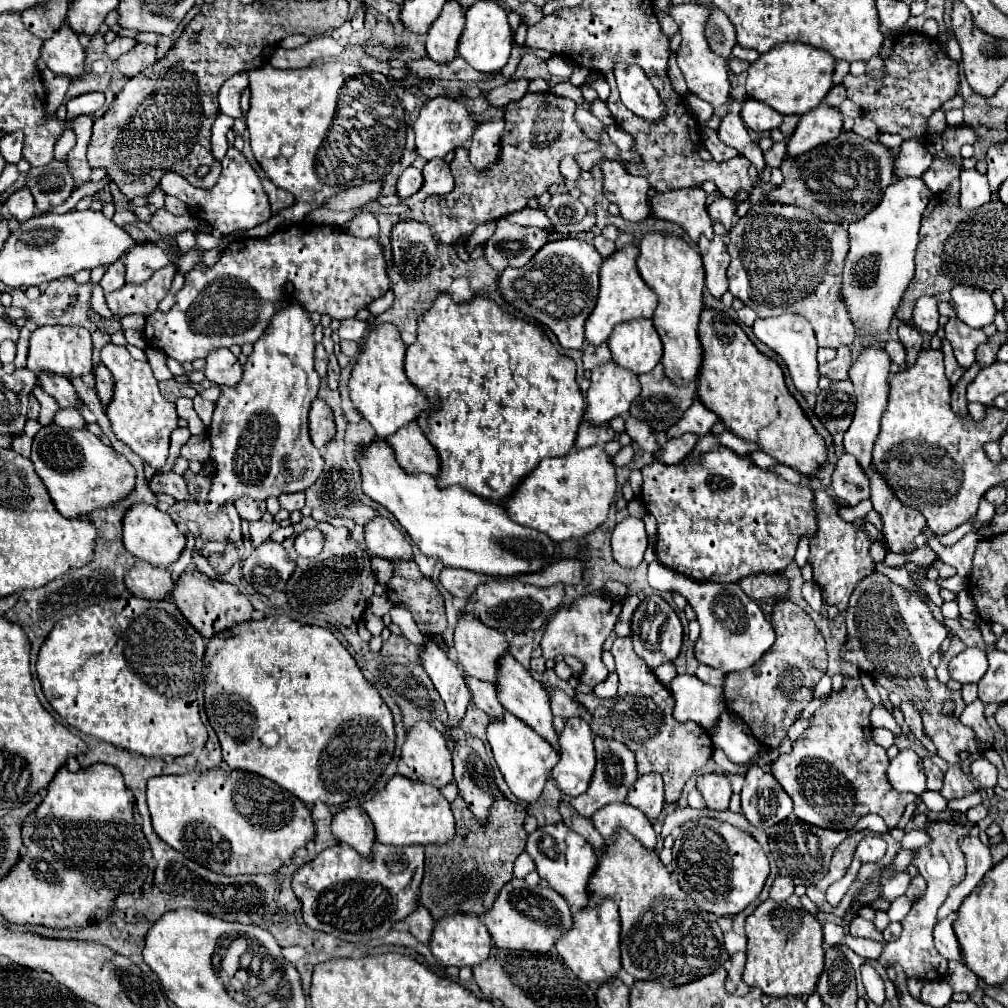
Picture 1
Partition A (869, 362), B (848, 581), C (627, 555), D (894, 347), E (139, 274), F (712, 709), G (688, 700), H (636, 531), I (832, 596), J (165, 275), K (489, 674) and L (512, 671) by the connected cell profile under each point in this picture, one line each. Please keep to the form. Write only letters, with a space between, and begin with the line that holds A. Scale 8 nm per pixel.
A
B I
C H
D
E
F G
J
K
L

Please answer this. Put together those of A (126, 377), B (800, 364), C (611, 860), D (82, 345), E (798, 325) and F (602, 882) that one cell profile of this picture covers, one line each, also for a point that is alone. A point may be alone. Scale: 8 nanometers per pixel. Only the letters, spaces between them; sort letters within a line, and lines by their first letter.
A
B E
C F
D

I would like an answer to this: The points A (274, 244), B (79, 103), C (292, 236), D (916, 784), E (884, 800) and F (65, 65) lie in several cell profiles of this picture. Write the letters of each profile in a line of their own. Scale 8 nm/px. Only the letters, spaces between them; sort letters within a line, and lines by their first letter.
A C
B
D
E
F

